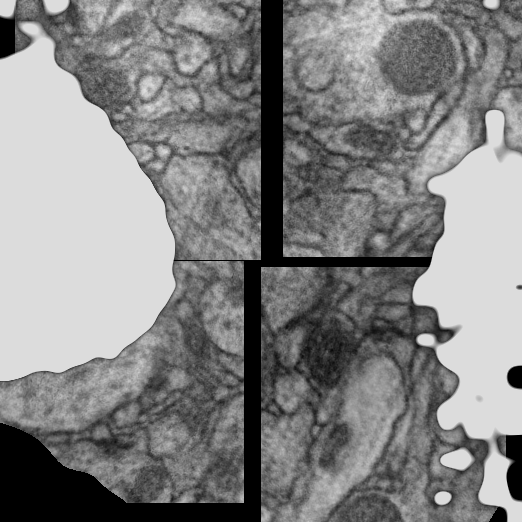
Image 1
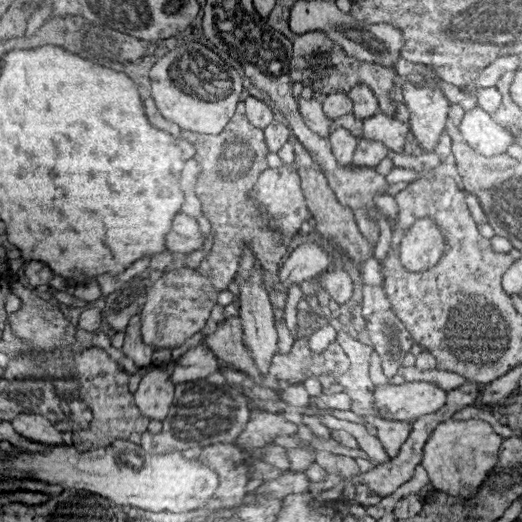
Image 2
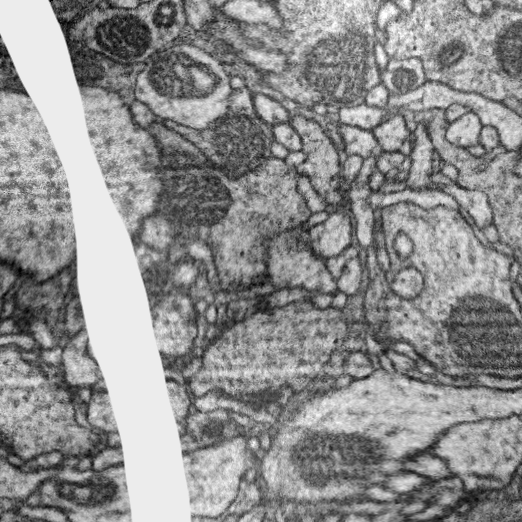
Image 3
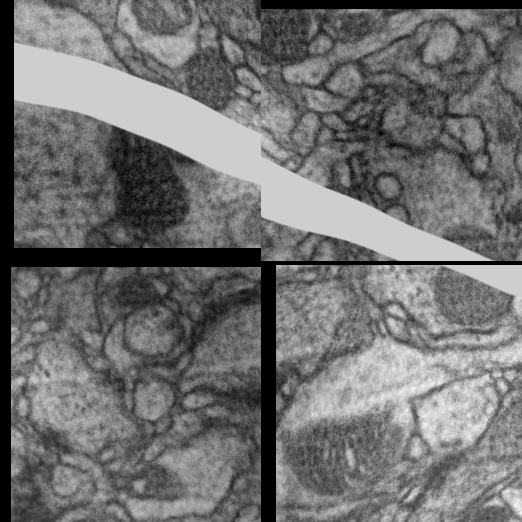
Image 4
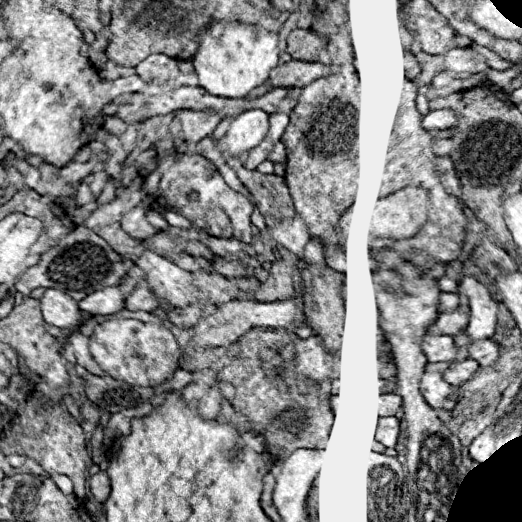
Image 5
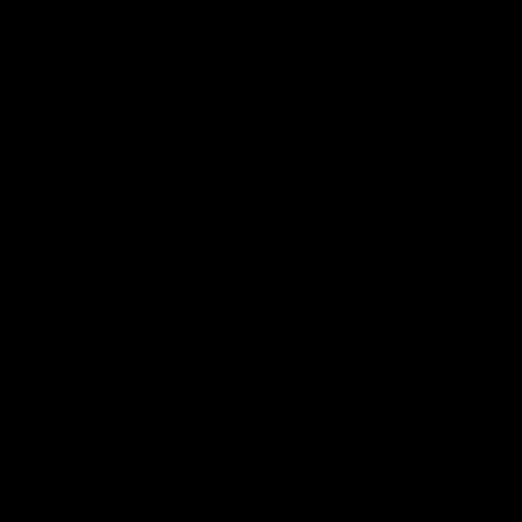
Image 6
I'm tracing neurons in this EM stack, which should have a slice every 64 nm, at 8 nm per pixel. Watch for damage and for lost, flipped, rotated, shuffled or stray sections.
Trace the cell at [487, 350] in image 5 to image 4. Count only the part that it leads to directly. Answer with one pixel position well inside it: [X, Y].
[323, 42]

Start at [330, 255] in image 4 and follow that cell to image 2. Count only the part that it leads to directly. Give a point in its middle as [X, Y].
[339, 284]

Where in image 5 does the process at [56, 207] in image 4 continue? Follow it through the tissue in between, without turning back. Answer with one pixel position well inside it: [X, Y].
[182, 513]

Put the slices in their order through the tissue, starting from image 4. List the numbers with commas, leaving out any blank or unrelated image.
4, 3, 1, 2, 5

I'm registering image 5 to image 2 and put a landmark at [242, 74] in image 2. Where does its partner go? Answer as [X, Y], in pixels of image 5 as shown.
[405, 468]

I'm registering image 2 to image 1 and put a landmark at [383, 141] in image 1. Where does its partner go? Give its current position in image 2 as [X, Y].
[394, 350]

